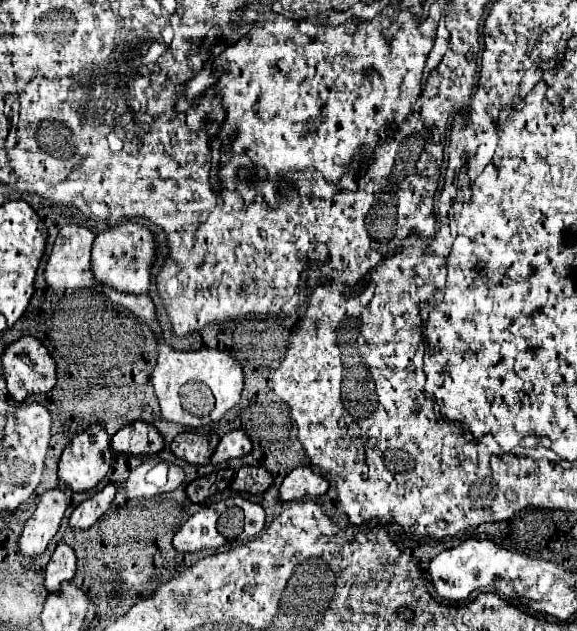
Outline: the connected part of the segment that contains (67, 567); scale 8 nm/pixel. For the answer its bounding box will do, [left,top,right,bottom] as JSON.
[45,544,75,592]

